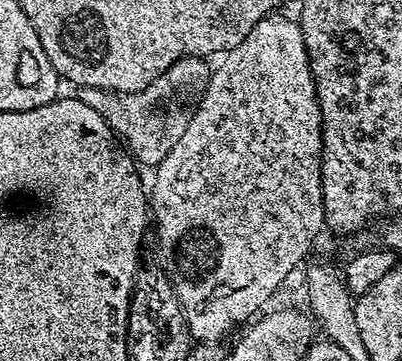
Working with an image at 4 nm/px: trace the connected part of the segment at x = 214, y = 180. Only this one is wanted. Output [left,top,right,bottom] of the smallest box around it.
[149,16,325,343]

